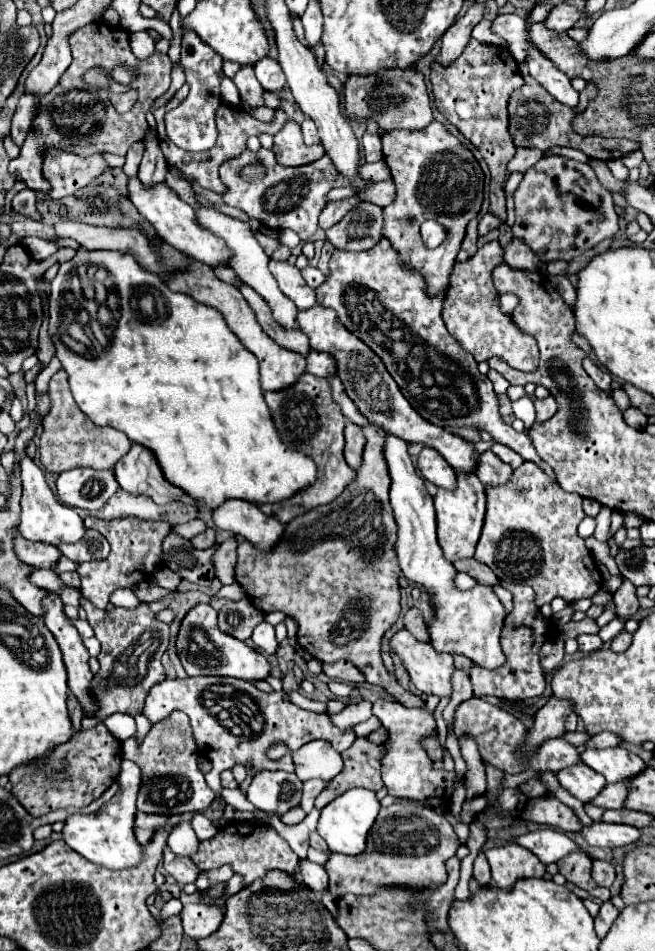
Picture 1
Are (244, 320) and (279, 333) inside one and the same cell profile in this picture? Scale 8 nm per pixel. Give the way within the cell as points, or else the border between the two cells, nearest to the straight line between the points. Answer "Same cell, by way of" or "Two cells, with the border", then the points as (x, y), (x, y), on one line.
Two cells, with the border (241, 293), (250, 305), (250, 308), (255, 312), (262, 330), (272, 340), (275, 340), (278, 346), (292, 352), (298, 352), (298, 354)

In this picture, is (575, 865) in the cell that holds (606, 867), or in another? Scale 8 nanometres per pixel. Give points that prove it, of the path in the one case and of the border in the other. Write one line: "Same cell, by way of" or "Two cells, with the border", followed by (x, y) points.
Two cells, with the border (592, 860), (592, 878), (600, 886), (610, 889)

